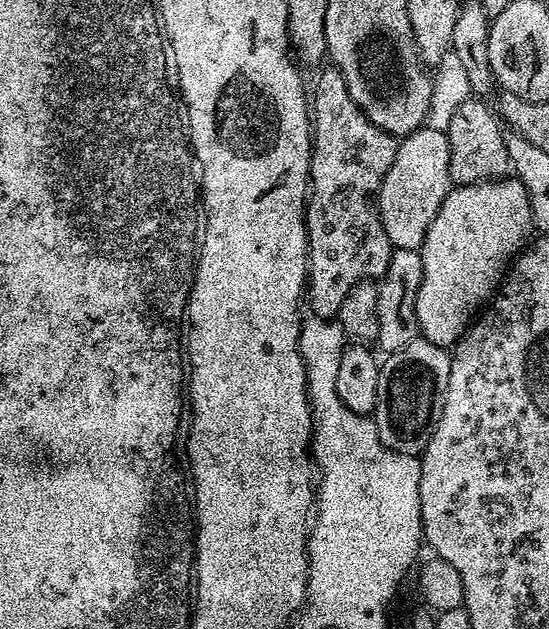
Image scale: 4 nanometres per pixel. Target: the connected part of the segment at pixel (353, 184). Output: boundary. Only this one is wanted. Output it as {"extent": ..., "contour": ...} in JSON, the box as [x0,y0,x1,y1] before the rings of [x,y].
{"extent":[306,65,397,320],"contour":[[[328,65],[316,79],[316,92],[310,95],[312,124],[312,163],[308,166],[310,190],[306,196],[306,226],[308,228],[308,277],[306,299],[312,302],[311,314],[335,320],[342,303],[352,289],[365,281],[383,279],[393,253],[392,242],[380,224],[380,214],[374,202],[380,182],[394,161],[397,140],[378,129],[354,105],[354,97],[346,89],[340,71]]]}

